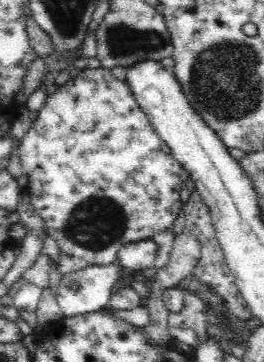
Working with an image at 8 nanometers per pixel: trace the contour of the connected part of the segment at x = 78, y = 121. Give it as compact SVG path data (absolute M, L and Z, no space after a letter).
M105 67L87 68L75 78L50 90L46 102L39 110L39 116L31 125L27 134L20 140L17 151L23 166L23 173L29 178L29 183L24 193L31 197L31 205L39 217L45 221L47 233L55 239L59 246L59 259L53 263L61 275L71 274L93 265L107 265L116 263L117 255L121 247L128 243L135 243L141 239L153 239L154 235L171 229L179 211L181 211L180 193L182 182L178 174L182 166L171 157L161 151L162 139L154 131L147 115L131 94L129 86L123 80L114 78L111 70Z

